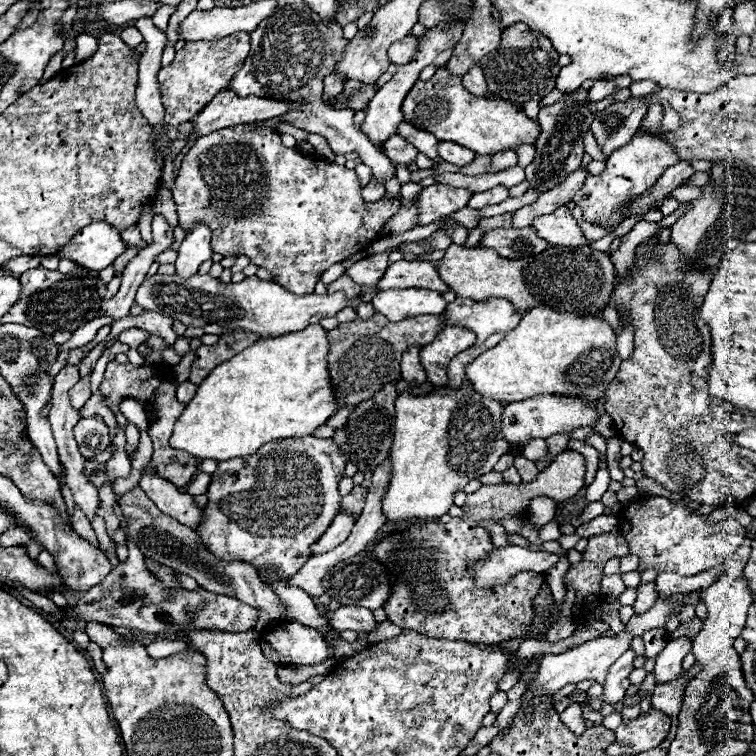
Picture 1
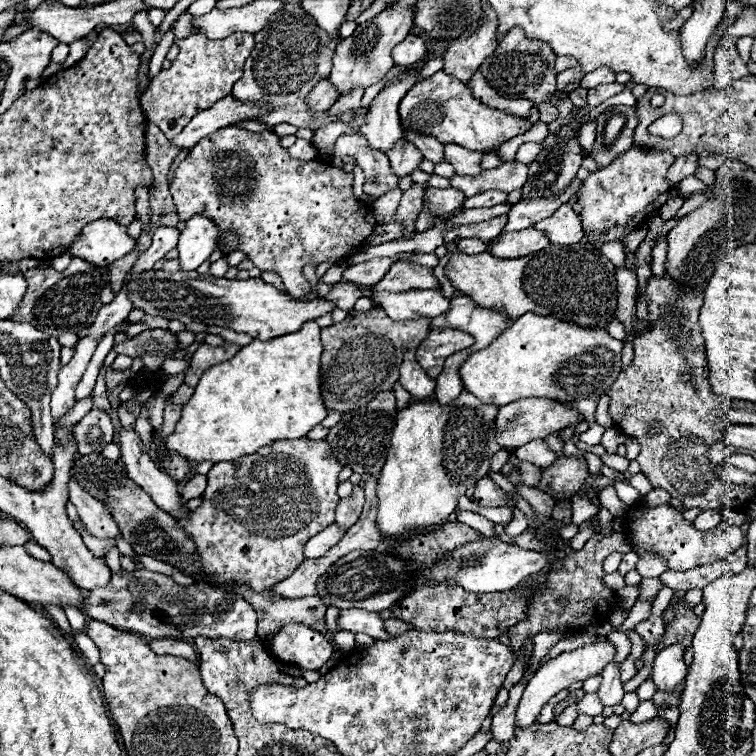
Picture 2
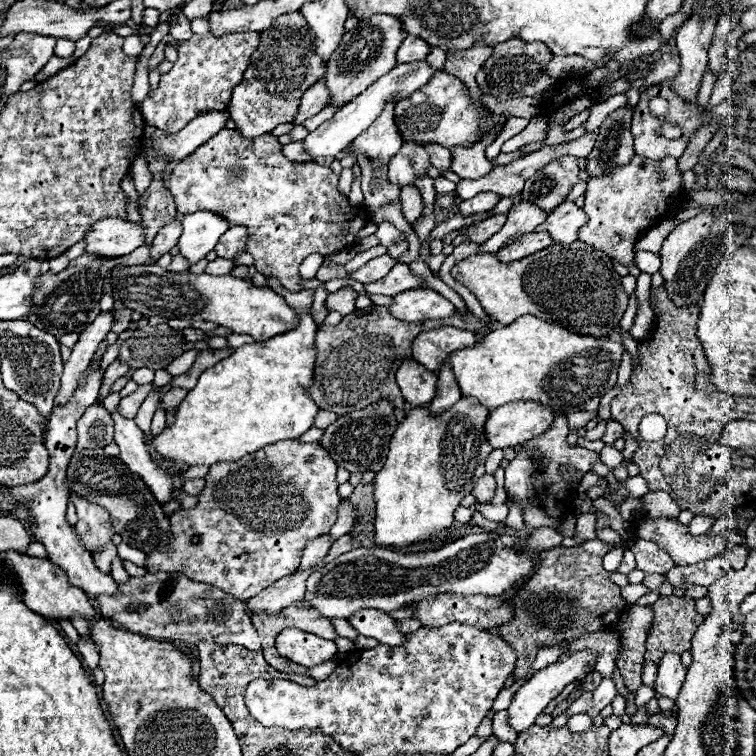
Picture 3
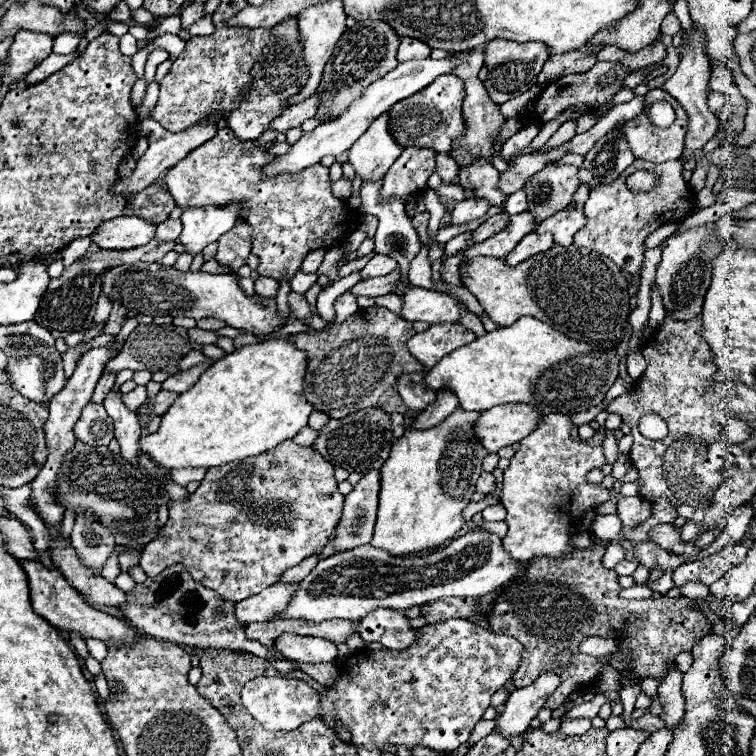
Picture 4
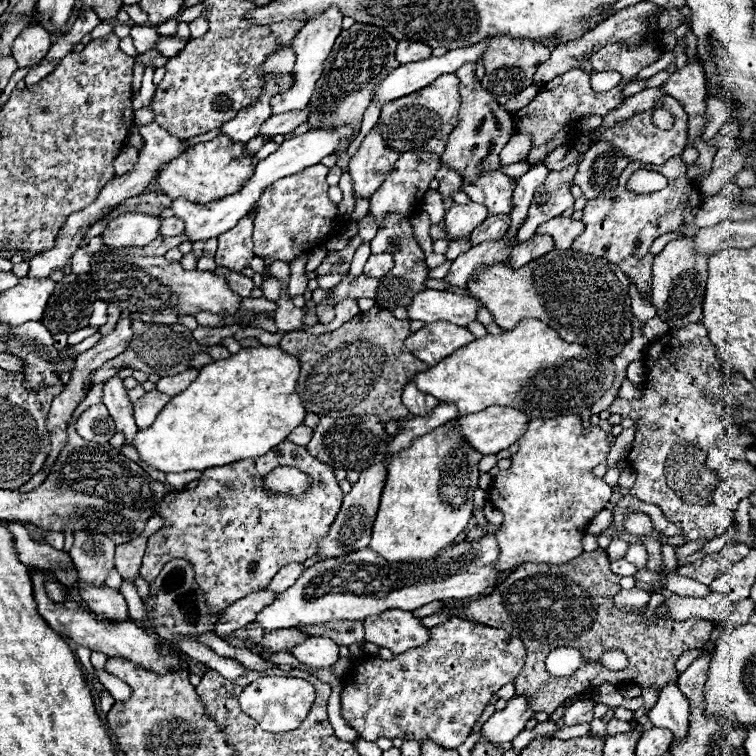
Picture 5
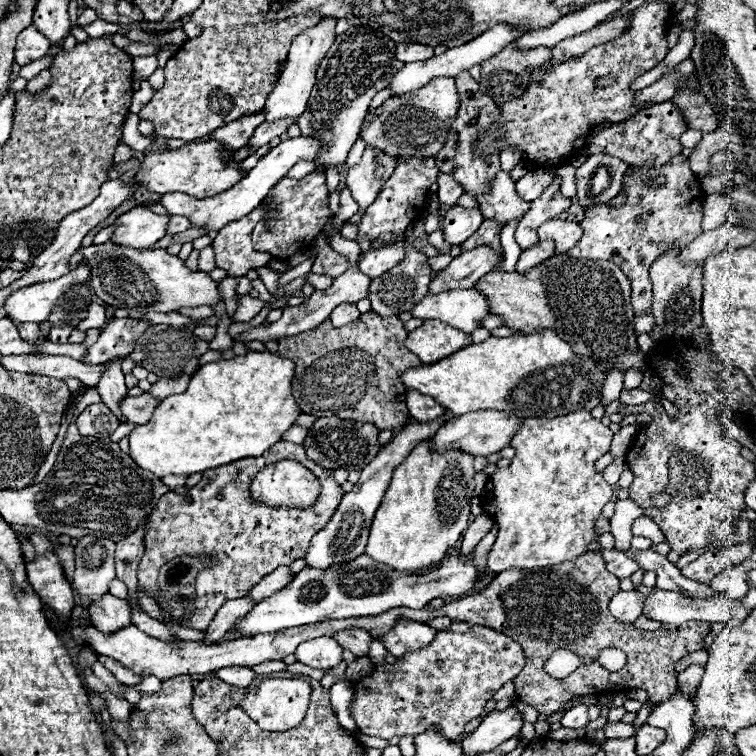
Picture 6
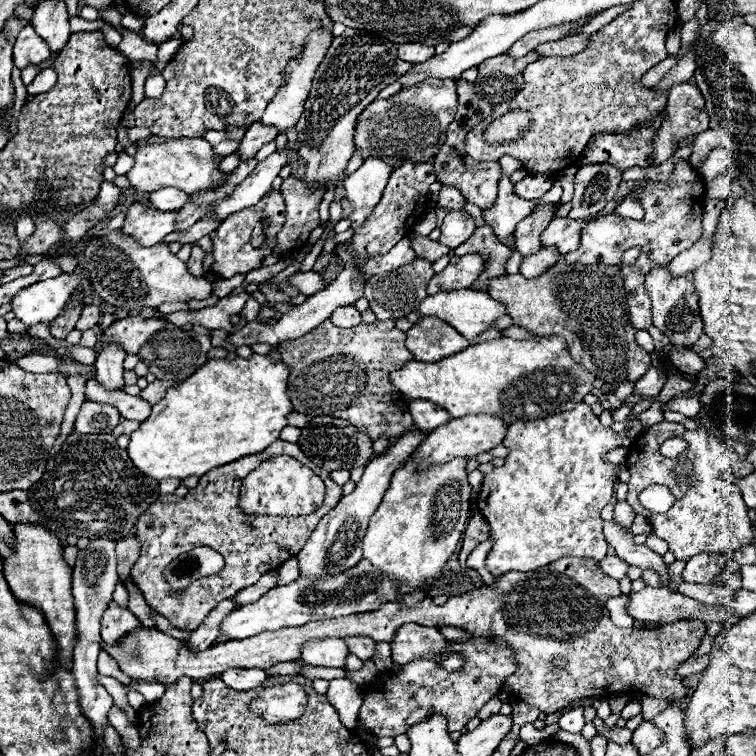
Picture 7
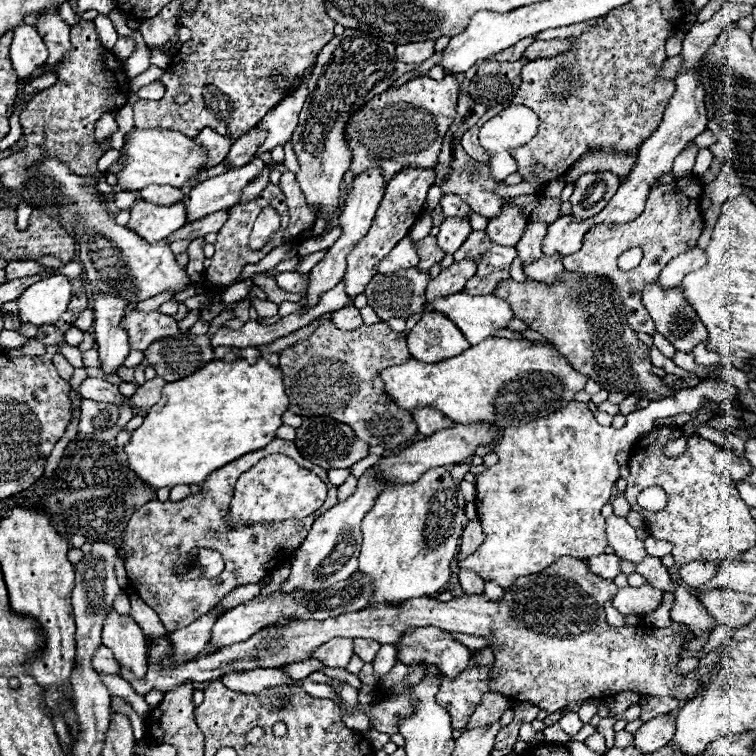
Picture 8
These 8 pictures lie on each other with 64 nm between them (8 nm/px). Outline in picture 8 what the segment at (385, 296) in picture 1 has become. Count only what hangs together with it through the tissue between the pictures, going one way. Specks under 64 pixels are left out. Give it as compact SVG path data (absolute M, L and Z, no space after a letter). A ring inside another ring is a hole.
M458 292L426 304L424 310L436 310L446 314L462 330L470 344L478 344L490 338L496 330L506 328L512 320L510 306L494 294L470 296Z

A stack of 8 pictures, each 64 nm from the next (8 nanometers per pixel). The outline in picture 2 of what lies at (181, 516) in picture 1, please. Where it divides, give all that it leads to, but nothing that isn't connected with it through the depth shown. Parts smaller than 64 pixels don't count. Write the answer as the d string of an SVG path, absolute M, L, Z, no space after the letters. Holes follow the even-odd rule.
M120 426L118 444L128 476L136 484L140 484L150 494L150 498L156 500L160 508L164 508L164 512L168 512L174 518L186 516L190 510L186 508L184 502L180 502L176 482L164 470L160 470L158 464L150 458L150 454L142 446L138 432Z

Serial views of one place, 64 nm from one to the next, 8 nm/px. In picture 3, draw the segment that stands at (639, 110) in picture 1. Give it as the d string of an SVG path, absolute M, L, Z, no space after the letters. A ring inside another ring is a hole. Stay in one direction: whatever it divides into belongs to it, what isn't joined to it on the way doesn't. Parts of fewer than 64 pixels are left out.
M626 108L614 110L602 122L596 144L592 152L586 156L588 176L604 176L628 164L628 160L634 156L630 122L632 122L632 112Z

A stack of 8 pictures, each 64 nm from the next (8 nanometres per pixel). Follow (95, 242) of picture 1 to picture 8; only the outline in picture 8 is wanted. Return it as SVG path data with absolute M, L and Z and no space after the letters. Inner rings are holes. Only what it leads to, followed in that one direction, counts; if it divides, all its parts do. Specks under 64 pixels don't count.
M138 200L132 206L130 222L126 224L146 242L154 244L168 238L172 232L186 224L186 208L184 202L176 202L170 206L156 206L152 202Z

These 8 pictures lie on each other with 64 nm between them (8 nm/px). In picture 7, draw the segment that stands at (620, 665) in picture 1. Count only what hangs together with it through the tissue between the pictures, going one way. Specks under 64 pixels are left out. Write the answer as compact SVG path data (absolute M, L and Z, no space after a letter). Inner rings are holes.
M578 706L578 708L572 708L572 710L568 710L568 712L564 712L562 714L562 718L558 720L558 726L562 728L562 730L566 730L566 732L580 732L582 728L584 728L584 716L582 716L582 706Z

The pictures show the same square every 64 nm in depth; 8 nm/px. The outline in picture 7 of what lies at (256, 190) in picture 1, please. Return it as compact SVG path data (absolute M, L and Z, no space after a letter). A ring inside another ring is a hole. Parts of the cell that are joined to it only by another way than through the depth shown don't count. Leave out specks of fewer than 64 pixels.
M162 138L164 142L152 142L152 144L140 144L134 152L134 166L126 174L130 188L152 192L156 188L174 186L188 194L212 188L220 184L220 180L226 176L224 172L218 172L218 162L214 160L214 152L210 154L212 146L202 138ZM292 176L284 178L280 192L286 200L286 222L278 232L278 246L274 252L284 254L304 246L310 232L318 228L318 204L322 200L322 192L308 190L304 182Z

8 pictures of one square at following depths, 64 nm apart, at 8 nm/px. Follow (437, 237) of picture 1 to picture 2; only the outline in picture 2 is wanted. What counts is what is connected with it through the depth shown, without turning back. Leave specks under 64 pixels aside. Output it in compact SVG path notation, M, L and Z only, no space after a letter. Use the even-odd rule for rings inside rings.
M504 214L504 216L496 216L496 218L486 220L486 222L480 222L480 224L452 228L450 232L446 232L444 242L450 242L454 238L478 238L482 242L488 242L488 240L496 238L502 232L502 228L506 226L506 220L508 220L508 216Z

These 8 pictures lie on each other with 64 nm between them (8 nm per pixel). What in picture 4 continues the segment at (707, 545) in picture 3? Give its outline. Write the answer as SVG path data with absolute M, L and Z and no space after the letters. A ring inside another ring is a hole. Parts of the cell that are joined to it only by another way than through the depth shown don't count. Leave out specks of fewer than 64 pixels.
M658 524L650 530L650 538L664 550L676 554L676 556L682 556L686 558L688 562L692 562L696 558L696 554L700 552L698 548L692 546L692 542L688 544L682 544L680 542L680 530L674 530L672 524Z

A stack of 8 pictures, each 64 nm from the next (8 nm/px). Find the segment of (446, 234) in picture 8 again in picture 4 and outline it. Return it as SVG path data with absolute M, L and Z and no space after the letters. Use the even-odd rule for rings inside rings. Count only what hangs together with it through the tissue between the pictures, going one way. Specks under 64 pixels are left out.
M468 198L464 202L458 202L452 210L450 210L450 224L452 226L458 226L458 224L464 224L464 222L472 222L472 220L478 220L482 218L486 212L488 212L490 204L486 200L474 200L474 198Z

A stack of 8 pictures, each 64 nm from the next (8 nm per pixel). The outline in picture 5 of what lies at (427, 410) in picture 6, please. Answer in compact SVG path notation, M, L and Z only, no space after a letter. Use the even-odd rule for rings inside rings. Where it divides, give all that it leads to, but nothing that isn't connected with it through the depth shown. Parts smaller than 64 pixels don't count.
M408 382L404 386L402 392L402 402L406 404L406 408L414 414L414 416L426 416L428 412L432 412L432 408L436 408L438 400L434 396L422 394L416 386L412 386L412 382Z

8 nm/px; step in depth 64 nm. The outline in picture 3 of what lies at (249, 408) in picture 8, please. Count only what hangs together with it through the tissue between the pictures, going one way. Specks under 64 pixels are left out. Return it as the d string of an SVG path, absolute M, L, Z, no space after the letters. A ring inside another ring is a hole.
M267 276L270 287L282 296L290 308L296 310L300 324L296 330L286 334L278 334L266 342L244 344L234 350L228 358L220 360L212 368L208 368L198 384L186 394L186 398L178 404L172 426L166 426L158 436L154 436L148 446L154 448L166 462L180 466L212 466L218 462L234 462L246 454L254 454L264 446L270 446L280 440L292 440L312 428L314 416L318 414L316 404L312 404L308 388L312 386L312 370L314 370L314 336L318 326L310 316L310 308L314 300L314 290L291 292L286 290L280 281Z

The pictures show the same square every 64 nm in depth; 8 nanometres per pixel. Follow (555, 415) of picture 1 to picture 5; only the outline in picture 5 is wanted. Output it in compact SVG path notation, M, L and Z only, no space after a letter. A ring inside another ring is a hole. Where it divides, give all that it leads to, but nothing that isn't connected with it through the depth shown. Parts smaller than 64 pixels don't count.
M492 406L484 412L458 418L458 430L472 448L488 456L512 446L524 434L528 420L522 410Z

